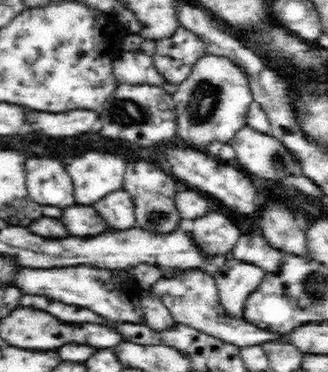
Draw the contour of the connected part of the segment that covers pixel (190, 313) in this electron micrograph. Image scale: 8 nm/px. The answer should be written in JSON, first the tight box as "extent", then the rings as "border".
{"extent":[151,270,283,348],"border":[[[187,270],[181,277],[175,276],[175,279],[159,279],[151,287],[151,293],[161,297],[165,307],[173,313],[176,323],[184,323],[199,331],[204,331],[207,335],[212,335],[216,339],[221,339],[225,343],[237,345],[239,348],[261,345],[265,341],[273,341],[273,339],[283,337],[283,335],[277,335],[277,333],[273,335],[269,331],[263,331],[243,317],[235,317],[232,313],[228,313],[222,306],[214,277],[205,275],[201,270]]]}

